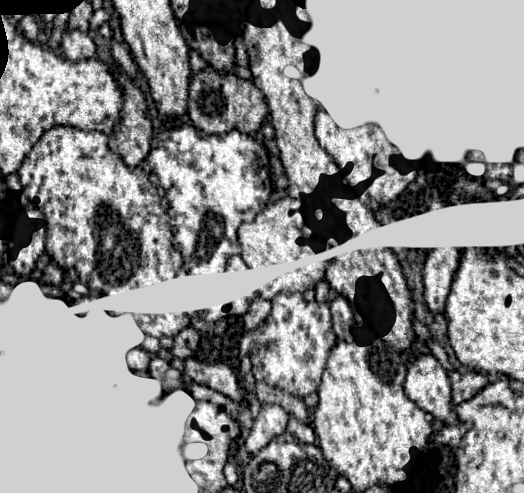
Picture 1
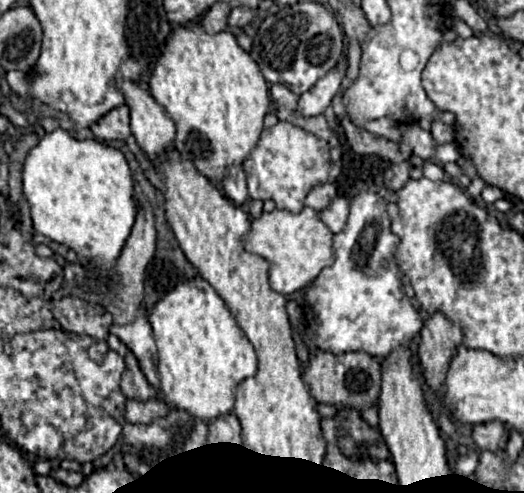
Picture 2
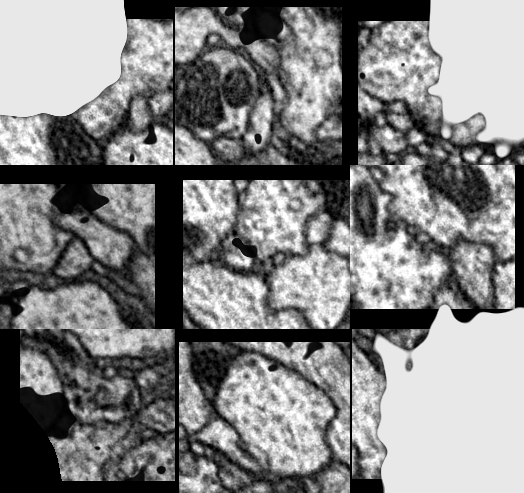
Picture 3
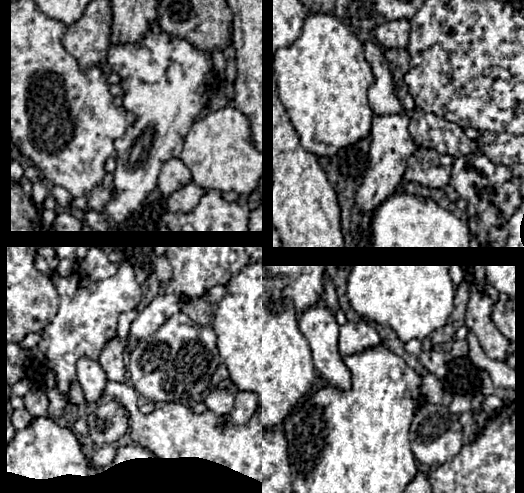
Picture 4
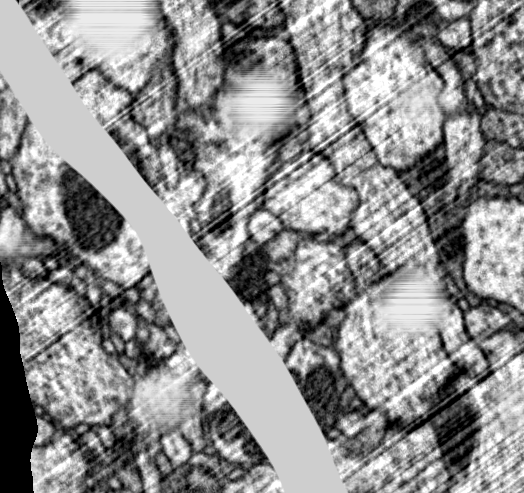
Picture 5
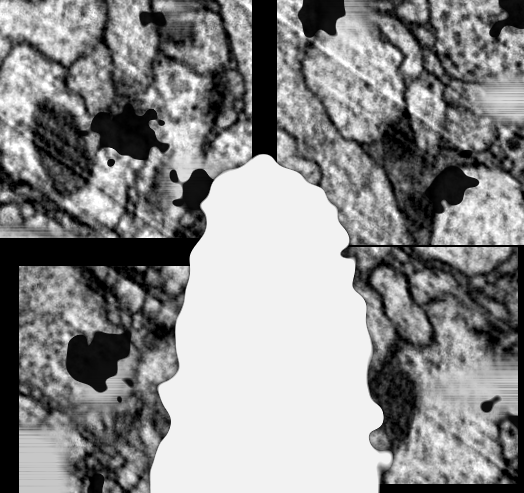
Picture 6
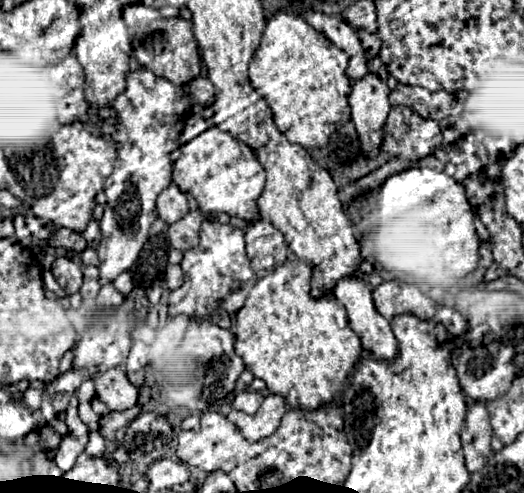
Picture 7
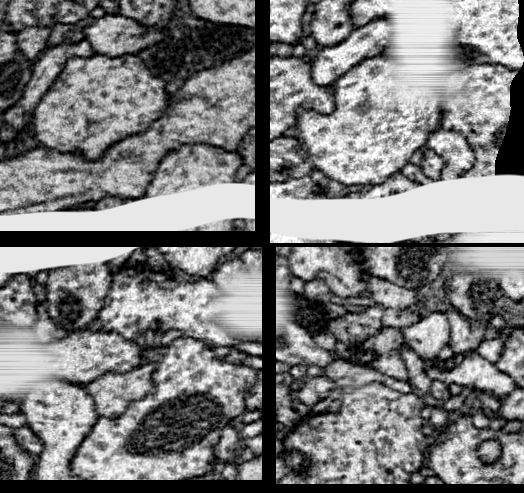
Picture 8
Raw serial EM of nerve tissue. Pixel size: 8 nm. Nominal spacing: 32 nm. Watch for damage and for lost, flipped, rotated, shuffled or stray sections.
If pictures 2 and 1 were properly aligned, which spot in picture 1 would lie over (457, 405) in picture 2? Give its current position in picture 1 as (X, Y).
(112, 76)

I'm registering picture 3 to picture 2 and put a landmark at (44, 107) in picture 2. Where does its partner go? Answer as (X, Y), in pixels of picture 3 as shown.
(5, 276)

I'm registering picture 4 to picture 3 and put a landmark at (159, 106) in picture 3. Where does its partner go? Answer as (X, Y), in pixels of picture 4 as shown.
(226, 400)

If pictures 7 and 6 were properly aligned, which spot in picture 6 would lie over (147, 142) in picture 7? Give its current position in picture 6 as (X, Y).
(178, 135)

